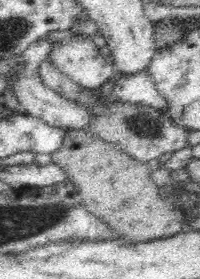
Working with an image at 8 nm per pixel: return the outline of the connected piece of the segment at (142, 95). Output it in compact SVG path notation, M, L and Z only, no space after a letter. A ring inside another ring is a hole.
M147 70L130 76L117 76L112 98L164 109L166 100L156 89L156 83Z

